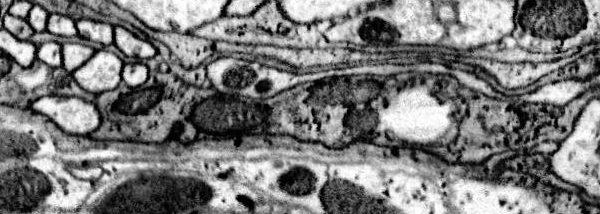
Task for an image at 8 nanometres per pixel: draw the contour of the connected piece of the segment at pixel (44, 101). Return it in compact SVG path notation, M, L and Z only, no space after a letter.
M41 97L31 105L31 109L49 117L55 125L71 135L89 135L101 125L97 105L79 97Z

